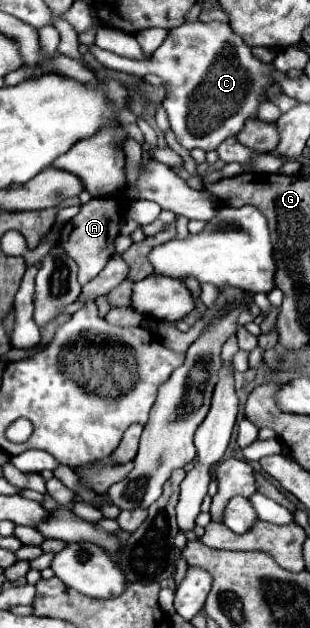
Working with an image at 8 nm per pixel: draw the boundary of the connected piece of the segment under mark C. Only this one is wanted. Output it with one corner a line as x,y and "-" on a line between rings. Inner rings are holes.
185,22
183,26
173,28
165,42
155,50
155,54
149,60
133,60
133,58
123,58
117,56
113,52
101,50
97,46
91,48
93,56
107,68
111,70
119,70
119,72
153,72
157,74
163,84
165,84
165,100
163,100
163,108
169,116
169,124
171,130
175,132
177,140
185,146
185,148
217,148
225,138
237,136
243,126
251,120
257,118
257,110
259,110
259,102
267,98
267,88
273,86
273,72
275,66
273,64
265,64
261,60
257,60
251,54
251,48
243,42
241,36
237,36
231,26
227,22
-
265,74
265,90
259,90
259,78

